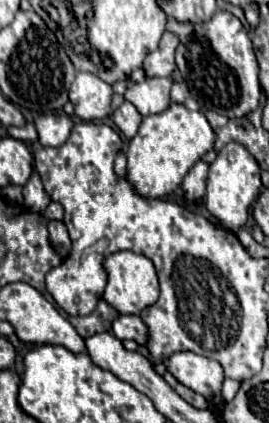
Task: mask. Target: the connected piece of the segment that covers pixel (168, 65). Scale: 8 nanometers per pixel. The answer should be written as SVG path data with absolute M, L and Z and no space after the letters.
M163 32L163 38L159 42L159 48L151 54L147 54L143 68L147 76L171 76L175 70L175 50L179 46L179 38L173 32Z

